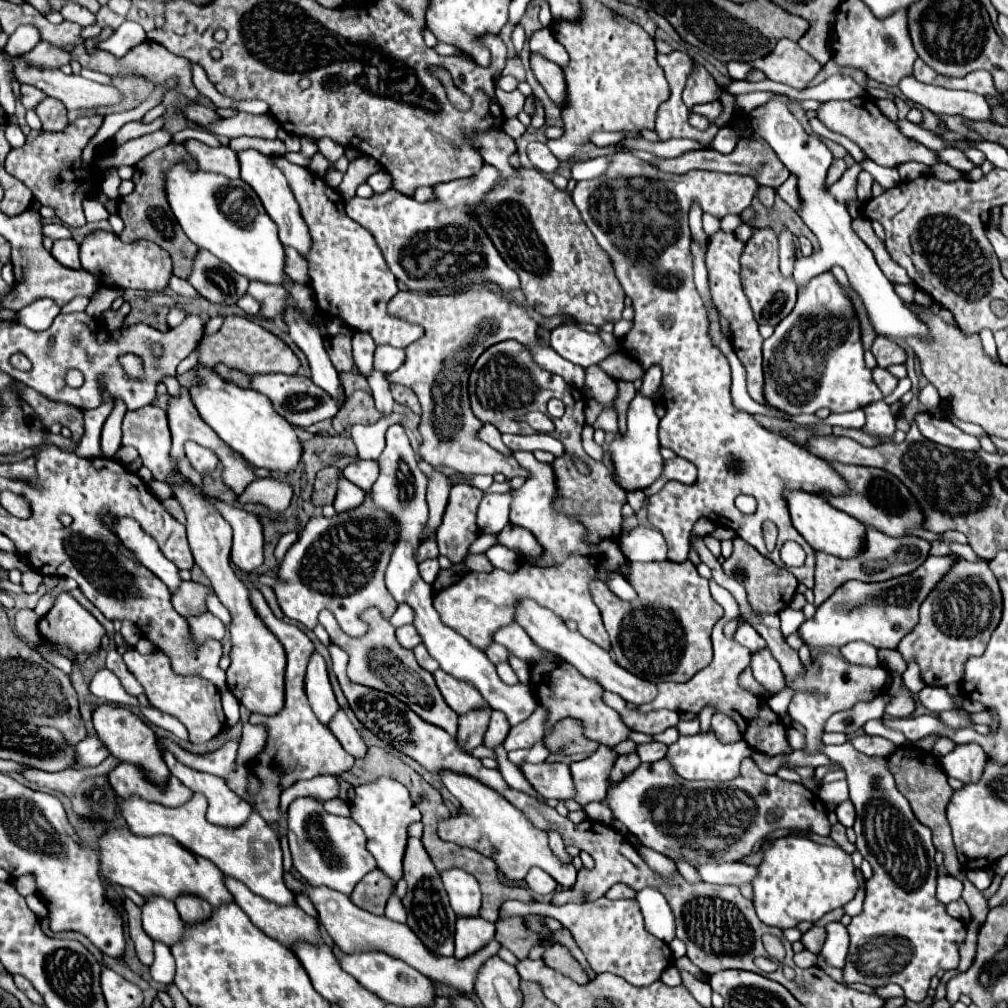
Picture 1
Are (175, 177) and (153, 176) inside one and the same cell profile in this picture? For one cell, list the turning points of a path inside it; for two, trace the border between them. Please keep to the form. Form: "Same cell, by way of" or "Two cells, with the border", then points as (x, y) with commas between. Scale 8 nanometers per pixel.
Two cells, with the border (194, 167), (189, 167), (185, 162), (178, 162), (169, 170), (166, 170), (164, 190), (168, 204), (178, 224), (182, 227), (184, 234), (199, 249)

